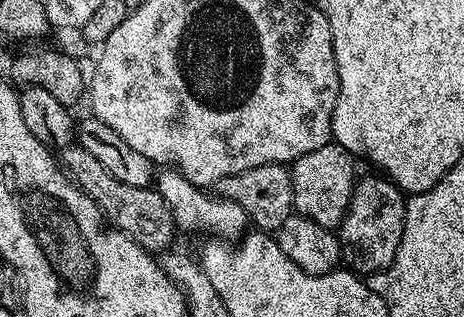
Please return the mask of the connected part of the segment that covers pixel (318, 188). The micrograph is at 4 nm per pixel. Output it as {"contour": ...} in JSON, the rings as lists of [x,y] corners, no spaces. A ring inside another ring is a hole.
{"contour":[[[334,143],[323,145],[317,151],[309,151],[297,158],[290,166],[294,212],[298,216],[313,219],[313,223],[321,223],[321,227],[338,230],[347,214],[351,197],[355,194],[355,161],[352,154]]]}

